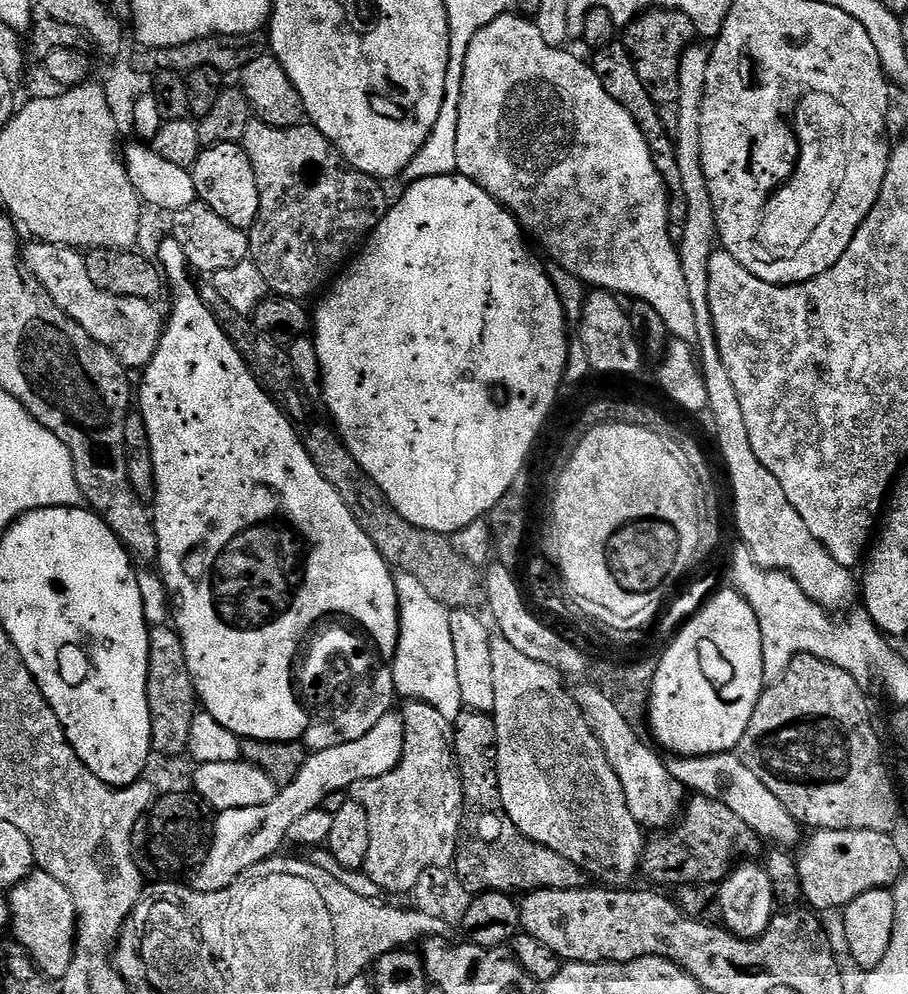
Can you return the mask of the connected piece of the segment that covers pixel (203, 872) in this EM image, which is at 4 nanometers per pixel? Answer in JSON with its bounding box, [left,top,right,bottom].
[190,714,404,892]

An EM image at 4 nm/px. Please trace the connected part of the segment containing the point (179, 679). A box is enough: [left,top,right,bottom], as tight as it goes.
[148,627,198,756]

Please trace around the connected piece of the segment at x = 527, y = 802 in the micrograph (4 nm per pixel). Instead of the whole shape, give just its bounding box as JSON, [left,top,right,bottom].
[490,634,646,886]

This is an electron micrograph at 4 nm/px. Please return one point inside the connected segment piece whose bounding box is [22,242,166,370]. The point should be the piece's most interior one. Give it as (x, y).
(131, 328)

